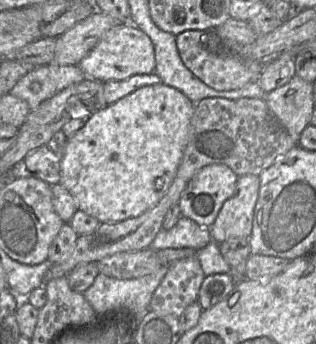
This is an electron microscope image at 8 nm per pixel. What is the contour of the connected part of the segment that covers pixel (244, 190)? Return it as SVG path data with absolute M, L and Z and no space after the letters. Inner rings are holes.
M245 174L238 177L234 194L227 199L210 226L212 240L222 243L232 237L249 237L254 208L258 199L260 178Z

